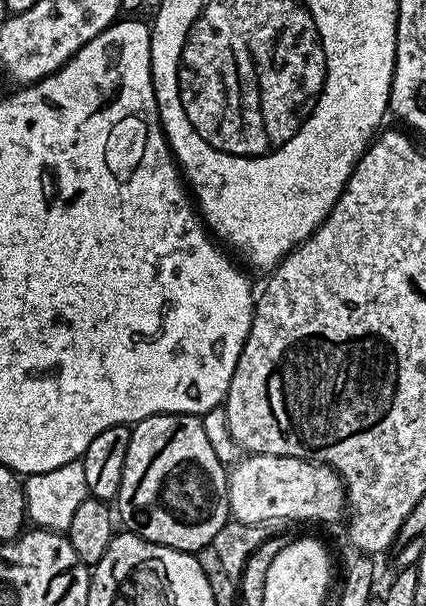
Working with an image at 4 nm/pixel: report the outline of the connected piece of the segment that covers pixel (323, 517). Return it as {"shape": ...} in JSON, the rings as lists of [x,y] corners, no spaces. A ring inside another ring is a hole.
{"shape":[[[249,454],[228,471],[227,477],[229,512],[235,522],[333,522],[347,510],[347,491],[336,470],[302,458]]]}

